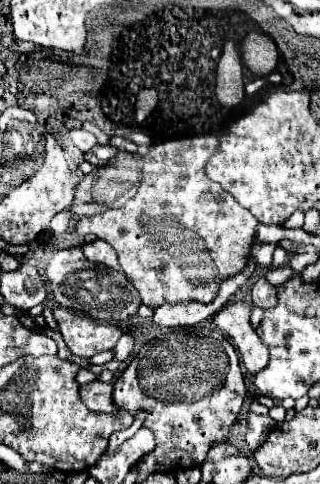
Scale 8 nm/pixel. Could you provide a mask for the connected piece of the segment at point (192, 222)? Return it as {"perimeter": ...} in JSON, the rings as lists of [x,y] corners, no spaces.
{"perimeter":[[[199,134],[194,138],[176,138],[152,144],[148,154],[142,156],[142,180],[136,196],[118,210],[82,216],[76,222],[76,232],[80,236],[94,232],[100,240],[114,248],[124,274],[138,288],[142,302],[150,308],[158,308],[164,302],[212,302],[218,284],[224,278],[238,274],[250,258],[258,220],[250,210],[240,206],[232,194],[222,190],[222,186],[206,176],[206,164],[218,146],[220,140],[214,134]]]}

